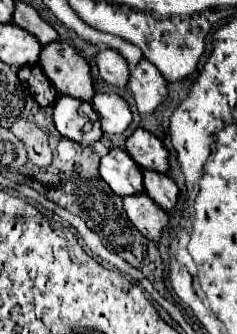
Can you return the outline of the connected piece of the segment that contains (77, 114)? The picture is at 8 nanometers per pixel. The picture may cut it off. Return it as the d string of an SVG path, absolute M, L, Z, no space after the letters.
M59 96L55 100L53 118L59 134L77 142L83 148L93 146L103 136L99 118L93 112L91 104L85 104L71 96Z

